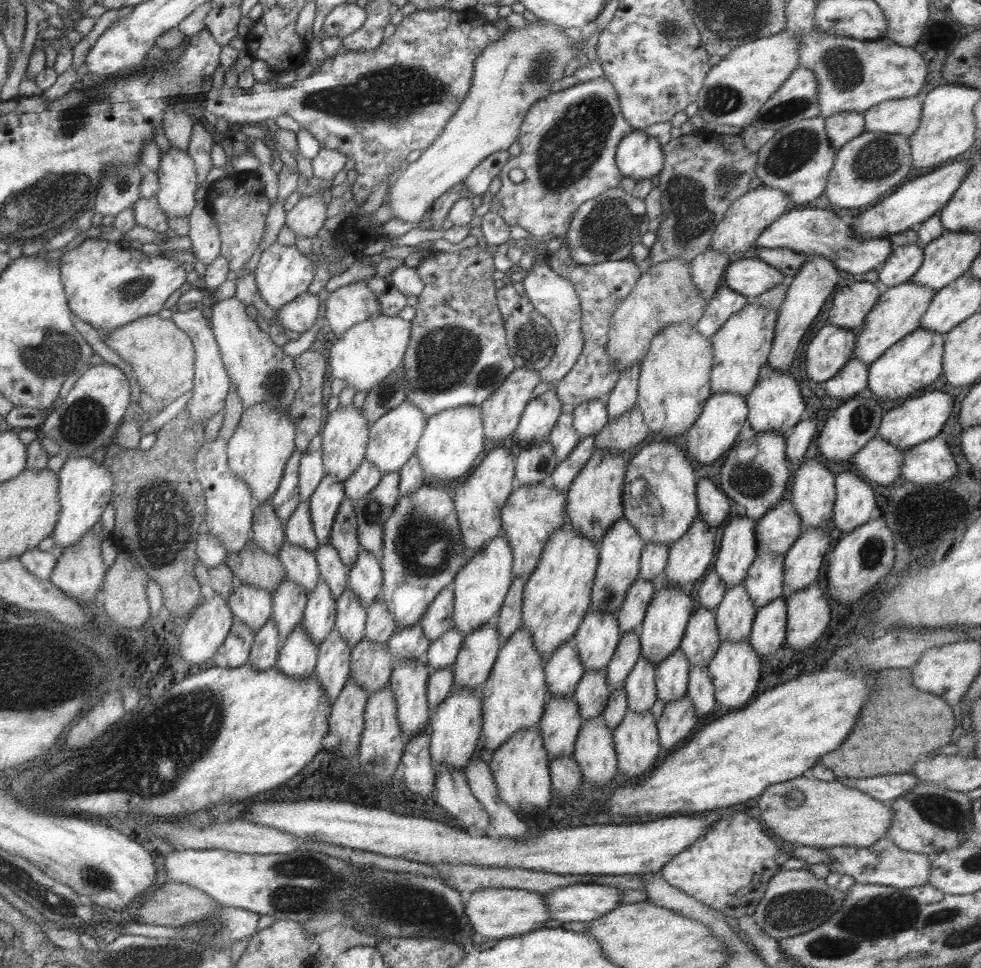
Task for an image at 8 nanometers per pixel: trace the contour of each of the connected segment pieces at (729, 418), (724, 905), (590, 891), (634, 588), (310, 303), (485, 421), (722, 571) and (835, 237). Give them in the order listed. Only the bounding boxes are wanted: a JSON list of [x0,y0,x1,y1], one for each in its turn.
[[685,391,748,465],[658,812,779,917],[541,883,619,922],[615,574,655,633],[274,292,319,334],[480,368,540,445],[712,514,758,589],[754,208,892,274]]

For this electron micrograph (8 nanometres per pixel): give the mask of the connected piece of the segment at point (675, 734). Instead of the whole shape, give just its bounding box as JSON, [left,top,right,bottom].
[656,694,696,752]

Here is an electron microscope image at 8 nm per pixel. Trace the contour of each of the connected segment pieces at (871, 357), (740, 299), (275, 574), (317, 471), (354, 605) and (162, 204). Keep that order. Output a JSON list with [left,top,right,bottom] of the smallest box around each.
[[852,280,933,366],[695,286,746,339],[224,540,286,594],[298,433,325,502],[334,589,366,646],[154,146,198,218]]

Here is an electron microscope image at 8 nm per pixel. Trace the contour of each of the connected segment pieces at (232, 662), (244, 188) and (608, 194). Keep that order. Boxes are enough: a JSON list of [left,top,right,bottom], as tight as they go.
[[217,620,253,668],[204,171,272,272],[563,185,647,265]]

